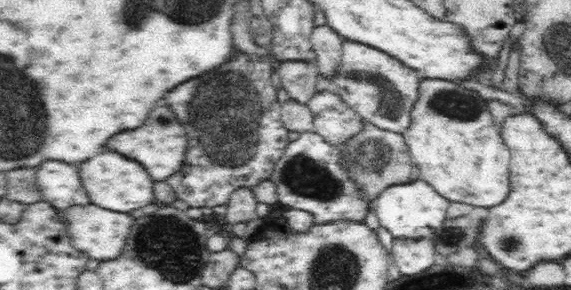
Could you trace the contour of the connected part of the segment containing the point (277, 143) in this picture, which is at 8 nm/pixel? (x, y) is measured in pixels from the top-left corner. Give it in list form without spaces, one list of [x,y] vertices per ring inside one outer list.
[[[235,53],[227,64],[223,64],[207,77],[197,77],[187,81],[187,85],[179,85],[159,101],[159,105],[171,105],[179,121],[187,123],[191,129],[189,151],[186,153],[183,169],[166,181],[175,190],[177,197],[185,201],[189,207],[215,207],[226,205],[231,193],[241,187],[254,188],[261,181],[270,179],[275,164],[283,157],[289,145],[289,132],[281,122],[282,103],[277,100],[277,88],[271,82],[276,63],[270,58],[251,58],[247,54]]]

